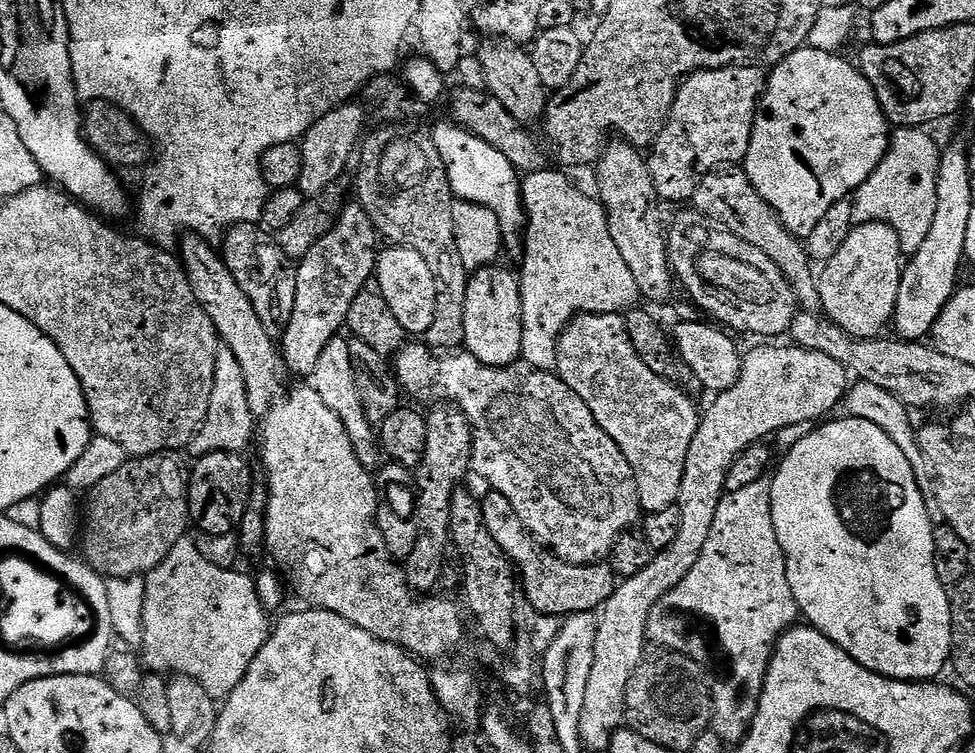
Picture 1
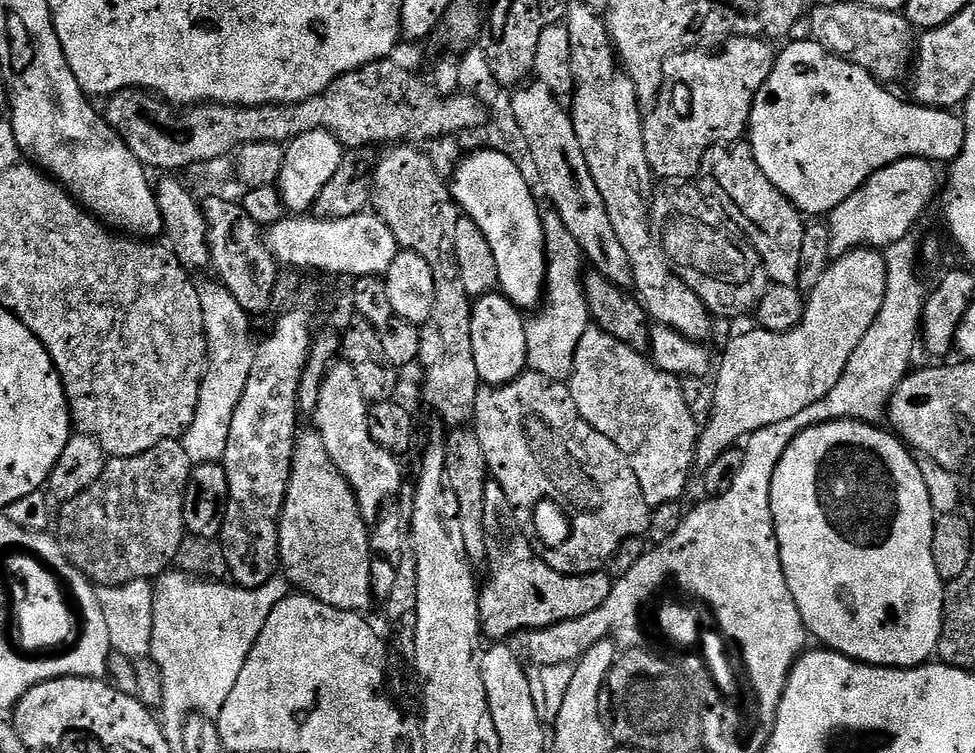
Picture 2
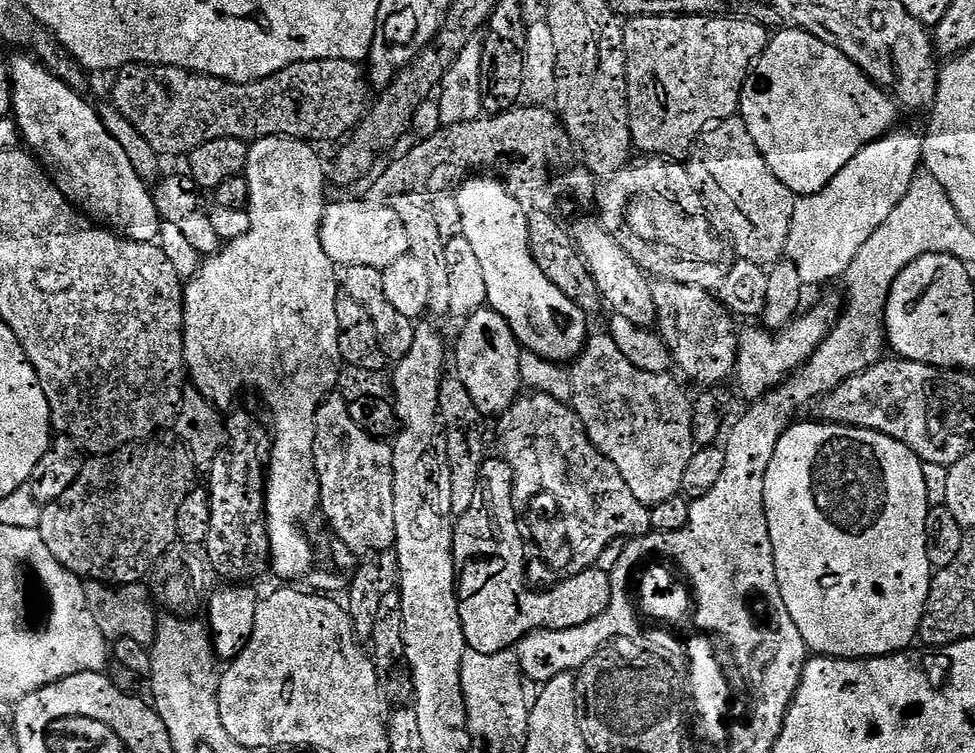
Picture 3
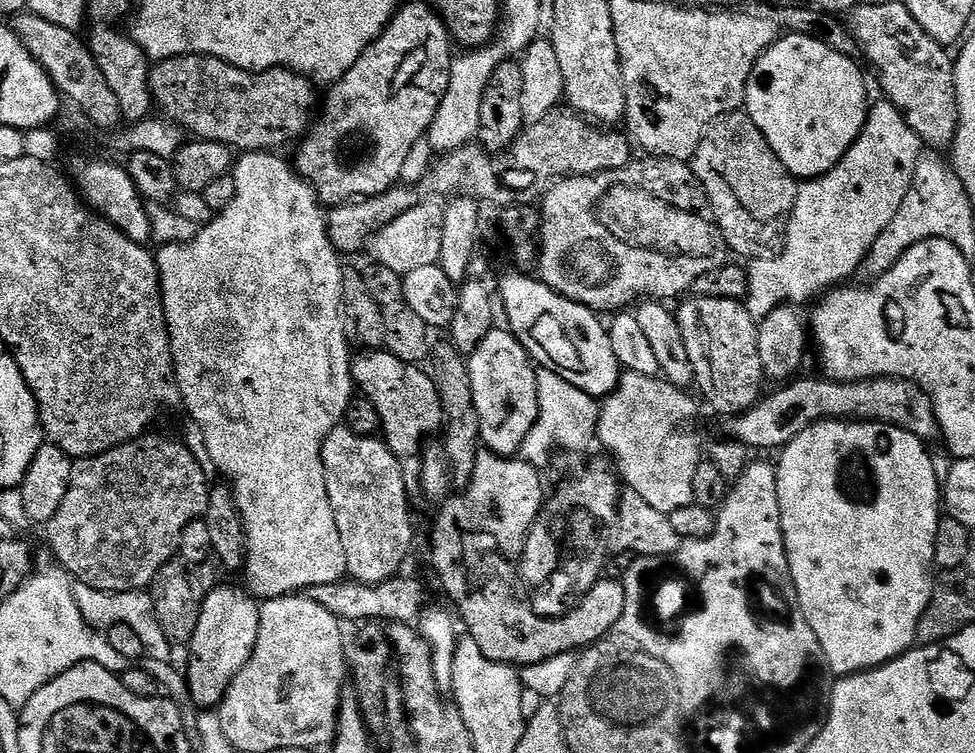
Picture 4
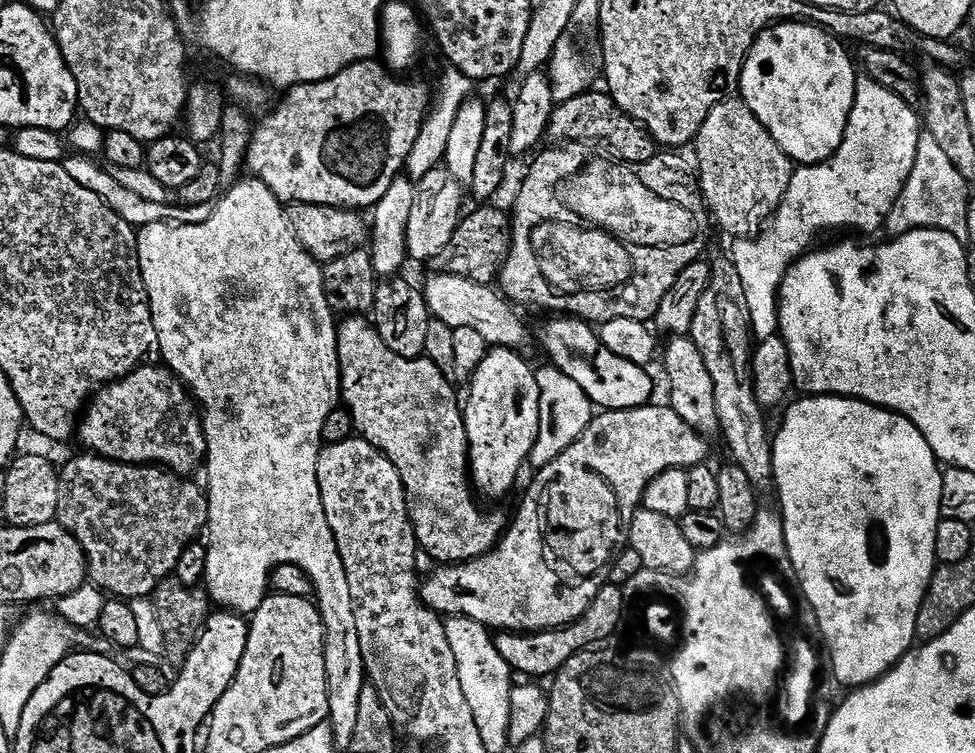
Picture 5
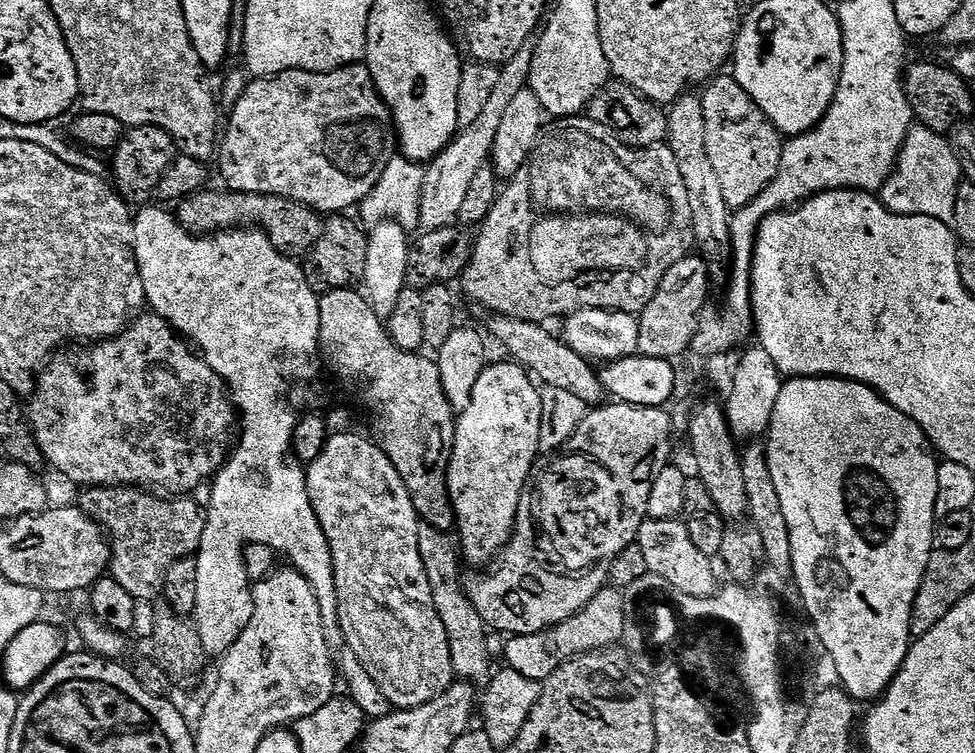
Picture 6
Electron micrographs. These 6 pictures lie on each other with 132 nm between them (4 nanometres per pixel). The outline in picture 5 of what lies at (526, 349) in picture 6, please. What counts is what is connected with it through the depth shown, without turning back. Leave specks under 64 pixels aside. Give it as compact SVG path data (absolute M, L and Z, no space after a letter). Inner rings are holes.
M440 272L435 274L422 287L422 295L424 301L428 304L428 310L435 319L441 320L446 326L456 329L458 327L466 327L473 329L475 333L480 334L488 346L492 348L511 348L519 349L519 344L524 344L528 340L528 332L524 329L524 324L515 316L513 305L492 284L479 284L470 278L462 278L454 274L446 274Z

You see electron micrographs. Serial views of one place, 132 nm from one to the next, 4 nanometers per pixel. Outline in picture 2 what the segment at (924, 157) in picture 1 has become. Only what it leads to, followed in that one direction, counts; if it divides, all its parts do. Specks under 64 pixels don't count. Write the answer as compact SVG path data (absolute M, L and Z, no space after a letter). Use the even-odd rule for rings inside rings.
M899 160L878 170L846 202L827 213L830 253L844 256L856 248L886 250L894 242L909 239L912 227L924 216L936 192L936 172L927 160Z

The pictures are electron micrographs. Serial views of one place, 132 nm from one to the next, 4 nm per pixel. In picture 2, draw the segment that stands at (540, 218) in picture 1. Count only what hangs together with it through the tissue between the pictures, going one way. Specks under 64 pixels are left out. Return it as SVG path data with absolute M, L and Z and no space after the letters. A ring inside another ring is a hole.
M554 210L543 213L544 218L544 296L546 303L526 324L526 354L528 368L551 380L567 381L572 375L572 359L582 334L590 327L588 303L582 283L582 253L574 234L562 226L562 218Z

